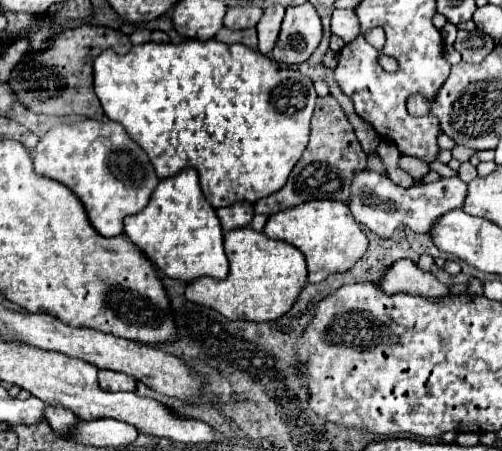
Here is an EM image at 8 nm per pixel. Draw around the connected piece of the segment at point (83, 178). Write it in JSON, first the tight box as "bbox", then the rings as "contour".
{"bbox":[32,119,160,237],"contour":[[[84,119],[84,121],[72,123],[72,125],[66,125],[66,123],[56,125],[40,139],[38,147],[32,151],[32,159],[34,159],[34,171],[38,175],[60,181],[80,199],[92,227],[102,237],[120,235],[124,231],[122,229],[124,217],[134,215],[136,211],[142,211],[148,205],[156,185],[160,183],[146,151],[136,141],[130,139],[130,135],[126,133],[126,129],[120,123],[114,123],[114,121],[100,123],[94,119]]]}

